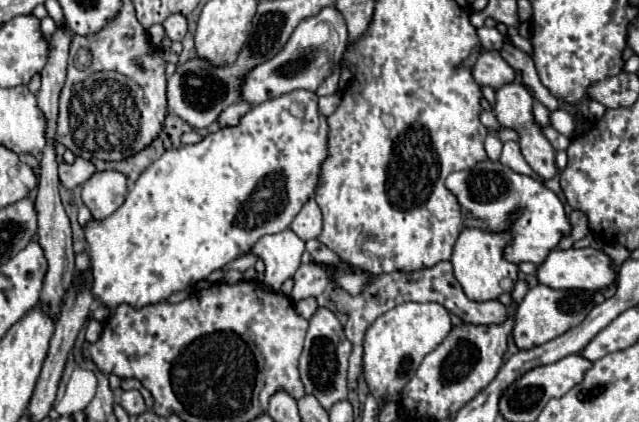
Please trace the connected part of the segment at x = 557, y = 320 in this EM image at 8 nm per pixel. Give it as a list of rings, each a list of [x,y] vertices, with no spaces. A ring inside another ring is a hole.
[[[537,284],[535,288],[531,288],[527,292],[525,300],[517,306],[515,326],[513,326],[515,344],[521,350],[529,350],[533,346],[545,344],[545,342],[565,334],[573,326],[579,326],[593,306],[595,306],[593,292],[587,292],[587,290],[551,290],[543,284]]]

